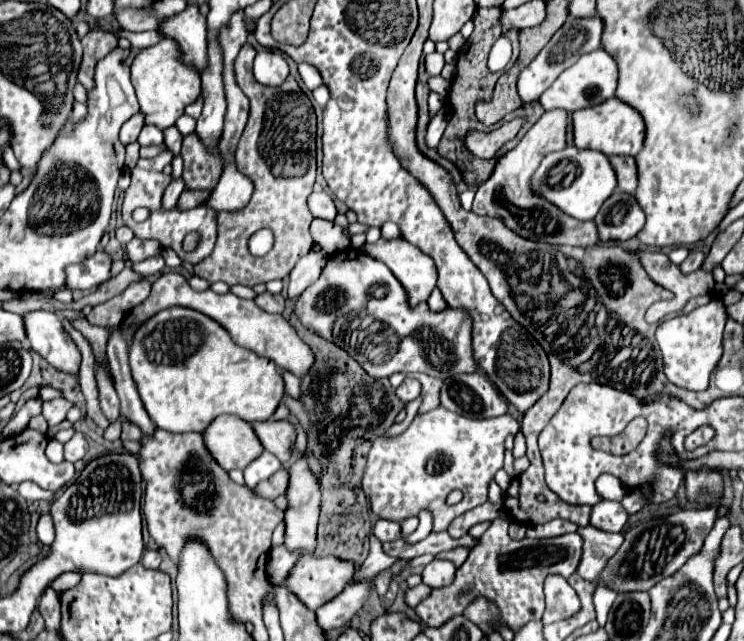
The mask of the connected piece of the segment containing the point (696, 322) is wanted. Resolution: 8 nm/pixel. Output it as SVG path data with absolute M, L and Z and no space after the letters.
M713 298L708 304L696 307L692 313L668 319L660 323L656 341L664 357L664 373L674 385L706 391L710 385L710 373L722 359L722 333L726 325L726 307L722 299Z

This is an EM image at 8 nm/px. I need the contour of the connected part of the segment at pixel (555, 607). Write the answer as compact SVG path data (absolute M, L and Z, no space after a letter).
M550 575L544 581L545 611L544 625L562 621L580 611L580 599L568 581L560 575Z

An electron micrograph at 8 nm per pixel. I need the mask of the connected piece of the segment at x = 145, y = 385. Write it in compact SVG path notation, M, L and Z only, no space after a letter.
M188 307L164 309L154 317L150 317L134 333L130 345L130 365L138 393L152 423L172 433L186 433L186 431L202 433L218 415L224 413L238 415L250 423L268 421L284 397L282 371L276 367L274 361L236 345L228 335L228 331L218 321Z

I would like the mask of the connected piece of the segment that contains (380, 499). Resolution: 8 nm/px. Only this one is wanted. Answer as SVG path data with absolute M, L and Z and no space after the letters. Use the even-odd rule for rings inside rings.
M438 407L424 415L416 415L410 427L402 435L394 439L378 437L368 453L368 465L364 471L362 489L370 499L372 511L382 519L400 521L410 515L418 515L420 509L430 509L434 515L434 531L446 531L452 519L482 505L488 499L488 483L494 477L494 473L502 467L504 439L508 435L516 435L518 429L520 425L510 415L492 417L492 419L468 419L452 411L446 411L444 407ZM454 489L460 489L464 493L464 499L458 505L446 505L446 497Z

